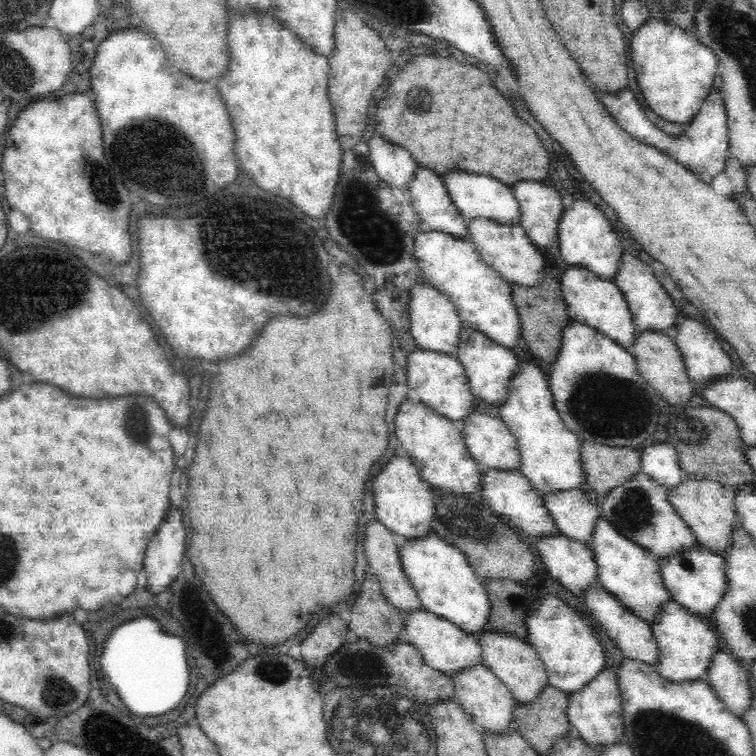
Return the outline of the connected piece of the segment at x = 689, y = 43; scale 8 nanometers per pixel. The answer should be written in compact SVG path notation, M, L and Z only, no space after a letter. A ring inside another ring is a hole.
M651 19L633 31L630 56L646 105L666 122L688 124L698 114L720 69L718 56L700 42L695 28L683 29Z

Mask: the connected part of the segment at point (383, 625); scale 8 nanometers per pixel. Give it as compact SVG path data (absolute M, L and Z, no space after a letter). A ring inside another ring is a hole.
M364 572L364 580L358 590L358 616L356 600L350 608L348 628L372 644L385 645L398 641L403 628L404 617L384 598L378 579L371 572Z

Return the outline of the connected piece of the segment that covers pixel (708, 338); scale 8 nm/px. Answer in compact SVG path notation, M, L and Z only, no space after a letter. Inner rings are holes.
M683 318L672 326L670 335L682 357L686 374L695 386L712 382L714 377L736 372L729 355L720 346L714 333L704 324L703 319Z

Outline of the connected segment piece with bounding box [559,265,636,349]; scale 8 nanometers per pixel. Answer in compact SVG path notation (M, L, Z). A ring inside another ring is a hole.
M569 265L559 282L561 293L570 320L581 322L599 330L628 349L636 334L623 294L614 281L601 279L591 270L580 265Z

